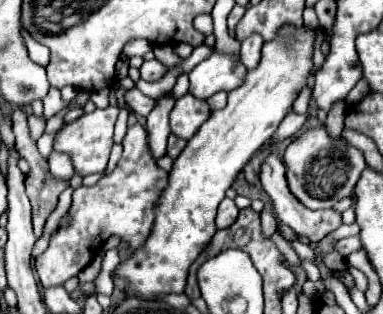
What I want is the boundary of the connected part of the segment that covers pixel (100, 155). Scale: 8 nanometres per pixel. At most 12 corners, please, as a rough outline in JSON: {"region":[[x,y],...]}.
{"region":[[118,106],[70,122],[54,150],[82,176],[102,172]]}

